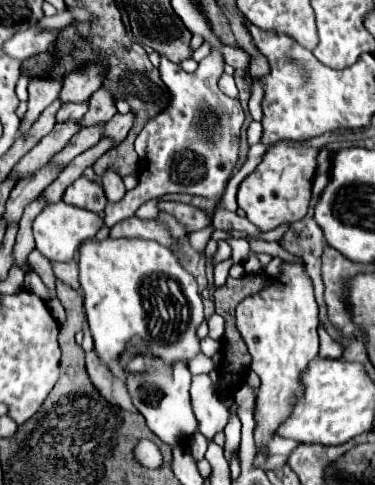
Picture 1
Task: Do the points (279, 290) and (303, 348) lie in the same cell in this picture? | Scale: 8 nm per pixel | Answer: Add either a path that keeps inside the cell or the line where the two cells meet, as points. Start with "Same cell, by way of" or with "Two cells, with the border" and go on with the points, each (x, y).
Same cell, by way of (291, 318)

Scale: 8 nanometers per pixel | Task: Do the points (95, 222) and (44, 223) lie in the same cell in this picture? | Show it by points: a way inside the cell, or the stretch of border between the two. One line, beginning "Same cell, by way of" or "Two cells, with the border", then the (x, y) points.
Same cell, by way of (74, 217), (57, 230)

